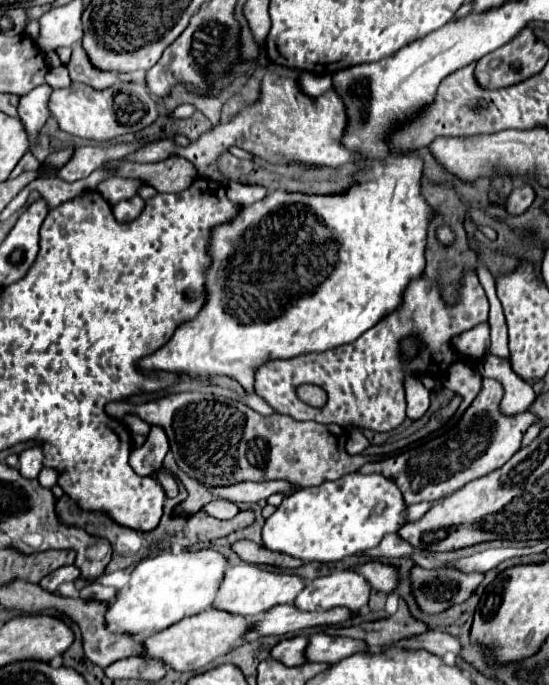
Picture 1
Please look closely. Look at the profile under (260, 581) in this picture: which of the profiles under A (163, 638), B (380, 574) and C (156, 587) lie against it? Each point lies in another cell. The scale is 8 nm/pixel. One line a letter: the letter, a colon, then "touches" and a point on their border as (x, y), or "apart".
A: touches (232, 612)
B: apart
C: touches (219, 585)

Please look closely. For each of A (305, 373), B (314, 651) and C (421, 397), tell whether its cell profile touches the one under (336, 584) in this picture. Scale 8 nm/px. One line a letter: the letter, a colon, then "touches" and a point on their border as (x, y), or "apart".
A: apart
B: apart
C: apart

